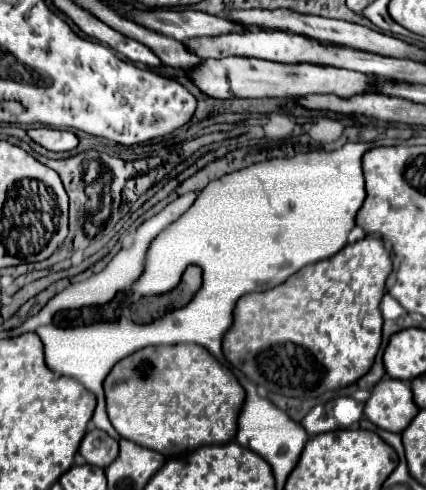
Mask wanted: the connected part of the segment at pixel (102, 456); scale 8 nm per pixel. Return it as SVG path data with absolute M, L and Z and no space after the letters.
M92 428L86 432L82 444L80 444L80 454L86 458L90 466L100 466L106 468L118 458L118 440L108 436L104 430Z

